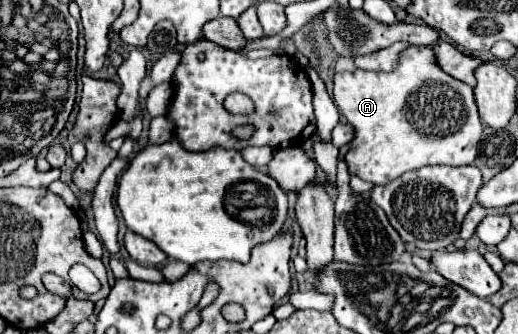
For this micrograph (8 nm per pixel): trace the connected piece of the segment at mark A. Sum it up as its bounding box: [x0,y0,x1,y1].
[334,46,484,184]

